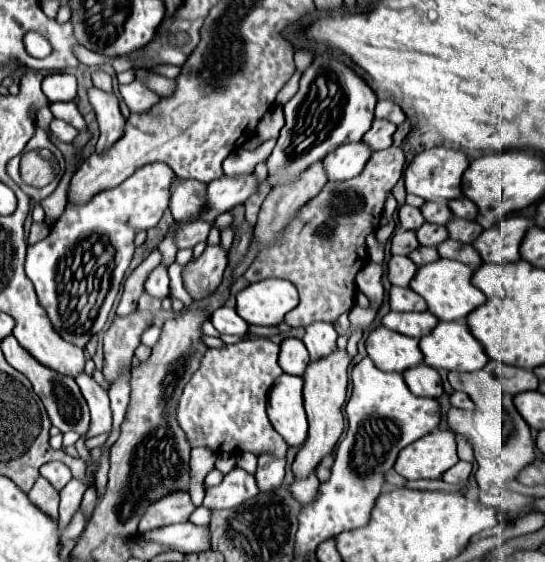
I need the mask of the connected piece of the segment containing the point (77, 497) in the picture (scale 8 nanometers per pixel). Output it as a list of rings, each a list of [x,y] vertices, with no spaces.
[[[72,479],[60,491],[60,529],[64,529],[70,523],[70,519],[74,517],[74,513],[78,511],[84,491],[86,491],[86,487],[76,479]]]

